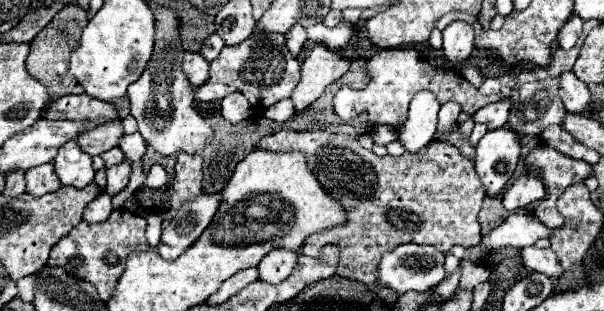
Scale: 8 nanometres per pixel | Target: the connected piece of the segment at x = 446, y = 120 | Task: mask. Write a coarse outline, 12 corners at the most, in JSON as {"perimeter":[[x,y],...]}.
{"perimeter":[[445,102],[439,110],[435,140],[457,122],[459,104]]}

